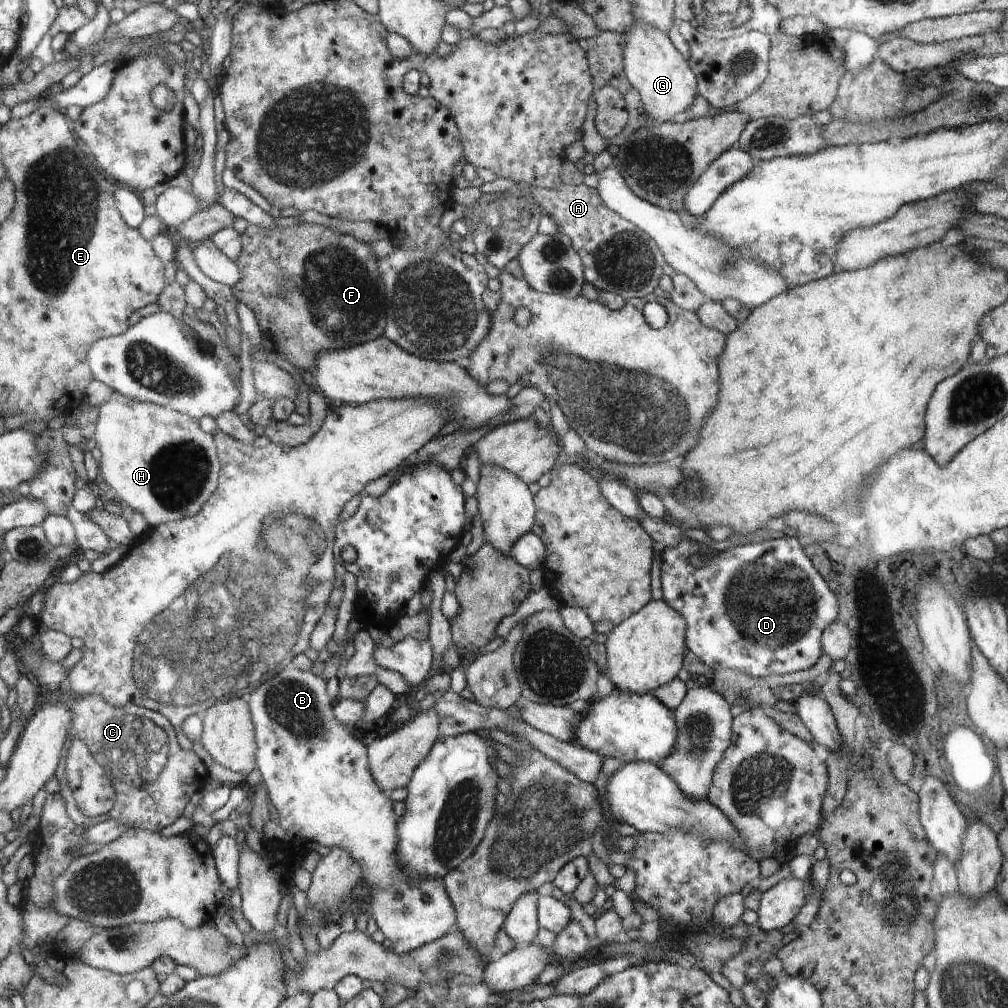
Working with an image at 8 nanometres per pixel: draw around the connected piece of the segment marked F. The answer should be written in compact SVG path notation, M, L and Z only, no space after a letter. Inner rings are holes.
M310 223L276 230L250 225L240 239L242 252L234 262L242 277L231 287L232 292L240 303L254 312L260 329L274 345L275 352L282 354L292 366L314 374L316 358L322 352L360 346L386 333L384 282L368 244Z

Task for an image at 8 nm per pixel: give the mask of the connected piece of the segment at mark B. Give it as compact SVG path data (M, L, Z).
M288 666L276 677L264 682L260 689L246 698L246 702L256 728L258 770L270 802L278 809L278 824L286 832L284 844L292 842L292 846L302 848L306 838L306 844L318 842L326 848L342 848L352 854L352 858L360 864L362 881L370 886L370 917L391 942L392 952L410 954L426 942L430 943L430 940L438 941L456 924L455 906L452 906L441 878L410 876L408 870L398 864L398 820L394 814L394 804L382 794L382 788L372 776L366 746L354 738L354 734L350 736L348 728L336 720L336 714L332 714L332 700L326 694L326 682L311 671L303 672Z

